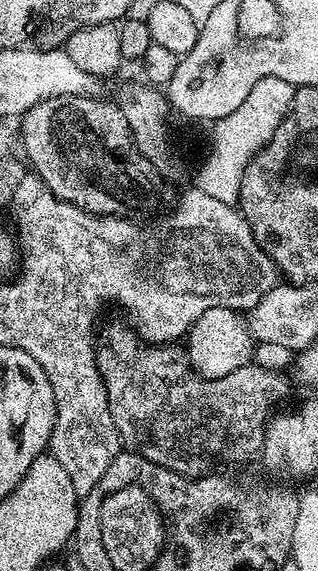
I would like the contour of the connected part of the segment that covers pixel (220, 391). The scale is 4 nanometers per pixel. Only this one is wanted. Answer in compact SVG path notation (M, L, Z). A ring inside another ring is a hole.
M125 321L103 327L95 339L97 368L105 386L117 435L128 450L186 477L200 477L216 468L213 467L216 463L245 463L264 452L265 428L274 412L282 406L280 403L289 395L291 383L286 376L285 380L269 367L250 365L244 368L243 373L204 379L193 370L184 346L147 343Z

